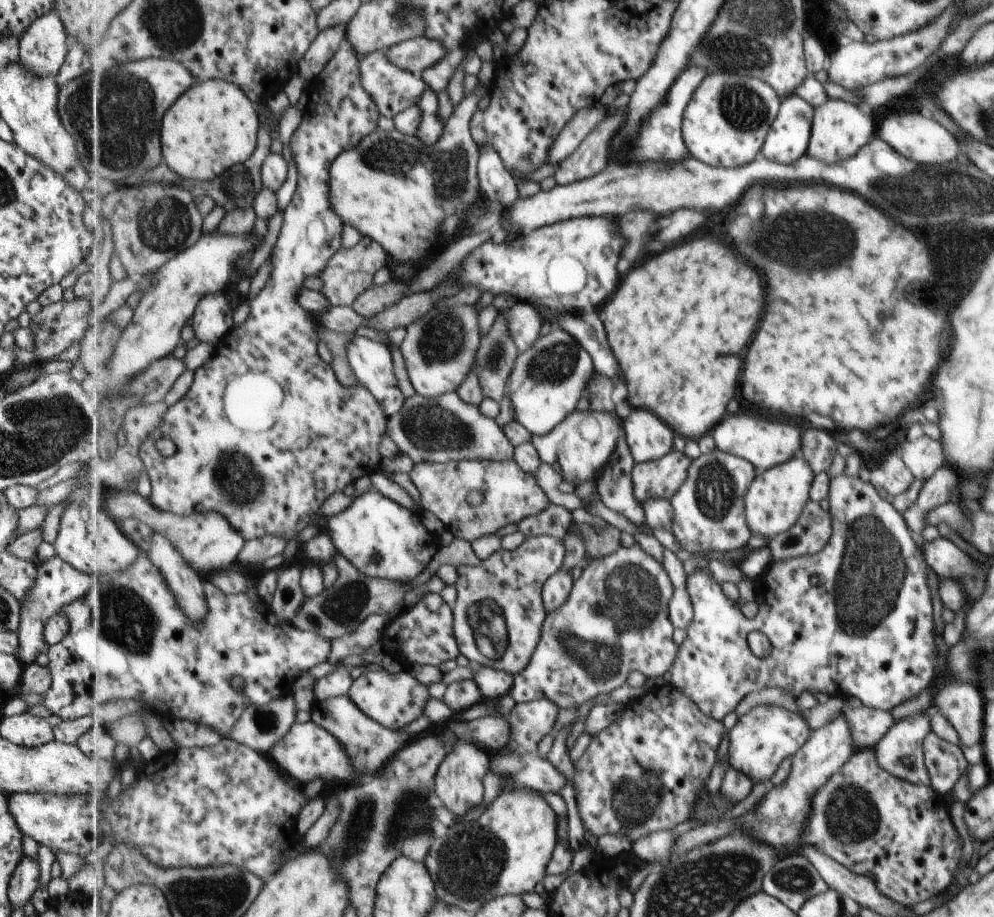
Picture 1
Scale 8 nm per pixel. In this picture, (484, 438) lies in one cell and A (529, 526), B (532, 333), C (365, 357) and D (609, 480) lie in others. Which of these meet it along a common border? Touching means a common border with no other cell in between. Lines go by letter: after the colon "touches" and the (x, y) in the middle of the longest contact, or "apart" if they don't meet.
A: apart
B: apart
C: touches (399, 409)
D: apart

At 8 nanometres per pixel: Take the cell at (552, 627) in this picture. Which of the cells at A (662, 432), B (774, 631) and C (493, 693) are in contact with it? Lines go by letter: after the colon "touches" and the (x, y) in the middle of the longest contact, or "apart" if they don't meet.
A: apart
B: touches (675, 659)
C: touches (512, 686)

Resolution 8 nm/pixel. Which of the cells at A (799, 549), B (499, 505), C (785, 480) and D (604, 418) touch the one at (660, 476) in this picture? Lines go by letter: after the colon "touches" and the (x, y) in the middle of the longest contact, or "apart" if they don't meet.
A: apart
B: apart
C: apart
D: apart

